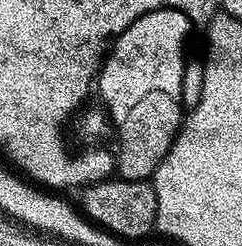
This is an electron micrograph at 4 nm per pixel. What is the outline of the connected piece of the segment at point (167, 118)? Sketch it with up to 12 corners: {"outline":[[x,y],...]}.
{"outline":[[150,91],[118,125],[115,172],[148,181],[185,116]]}

